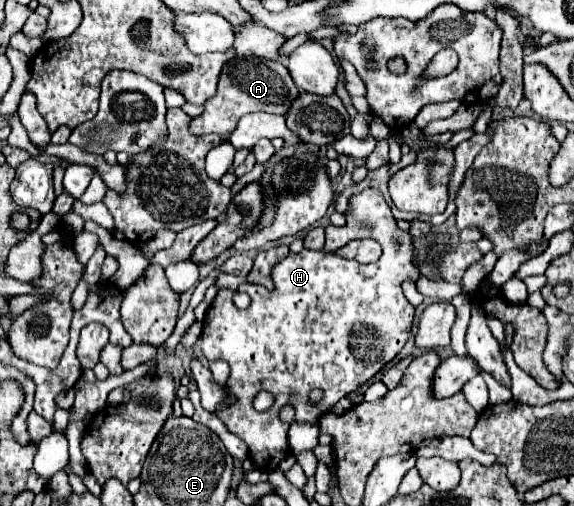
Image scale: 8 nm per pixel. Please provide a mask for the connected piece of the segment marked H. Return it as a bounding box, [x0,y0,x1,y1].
[200,189,420,471]

